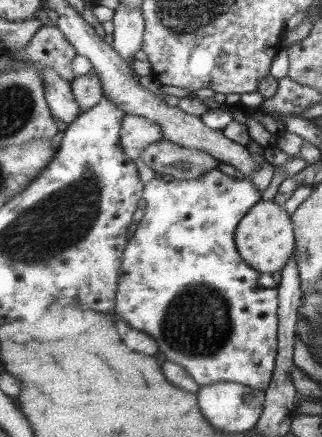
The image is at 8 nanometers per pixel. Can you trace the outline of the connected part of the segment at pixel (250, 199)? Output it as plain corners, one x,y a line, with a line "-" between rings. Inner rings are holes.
212,169
204,173
202,177
198,177
198,179
172,179
171,181
164,182
162,181
162,179
157,179
156,177
154,177
152,178
152,180
148,180
148,182
146,182
145,190
142,191
142,200
144,202
144,214
142,215
141,219
137,222
137,227
130,237
129,244
125,250
125,254
122,255
122,265
117,288
117,306
114,307
114,316
116,316
118,320
122,320
122,322
130,324
132,328
138,328
140,332
146,332
146,336
154,336
154,340
158,340
158,350
160,350
160,352
164,354
164,358
166,358
168,362
173,361
174,364
182,365
186,369
186,372
188,372
190,376
193,377
193,380
197,381
197,384
199,386
208,386
208,384
216,384
222,382
233,382
236,384
241,384
253,388
254,390
263,391
266,387
269,386
270,379
273,376
274,363
276,362
277,356
277,304
279,303
279,301
277,300
277,289
262,288
260,287
260,285
258,285
258,283
256,283
256,280
258,280
259,272
257,271
257,269
253,269
248,264
245,264
244,261
242,261
241,255
237,251
236,241
234,240
234,231
237,228
237,224
241,222
241,219
244,218
245,214
250,210
250,208
252,208
254,204
261,200
260,193
261,192
258,191
258,189
256,189
256,186
250,181
249,177
243,177
243,179
239,180
230,177
226,174
223,174
218,169

